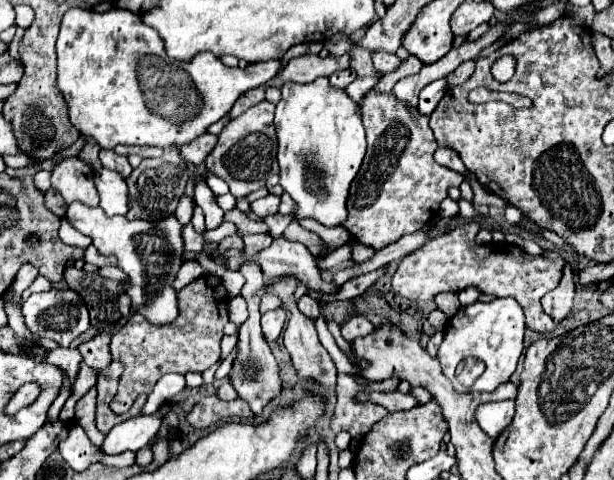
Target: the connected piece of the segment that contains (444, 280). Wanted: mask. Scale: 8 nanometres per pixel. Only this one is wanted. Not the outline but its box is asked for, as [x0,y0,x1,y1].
[393,222,563,332]

